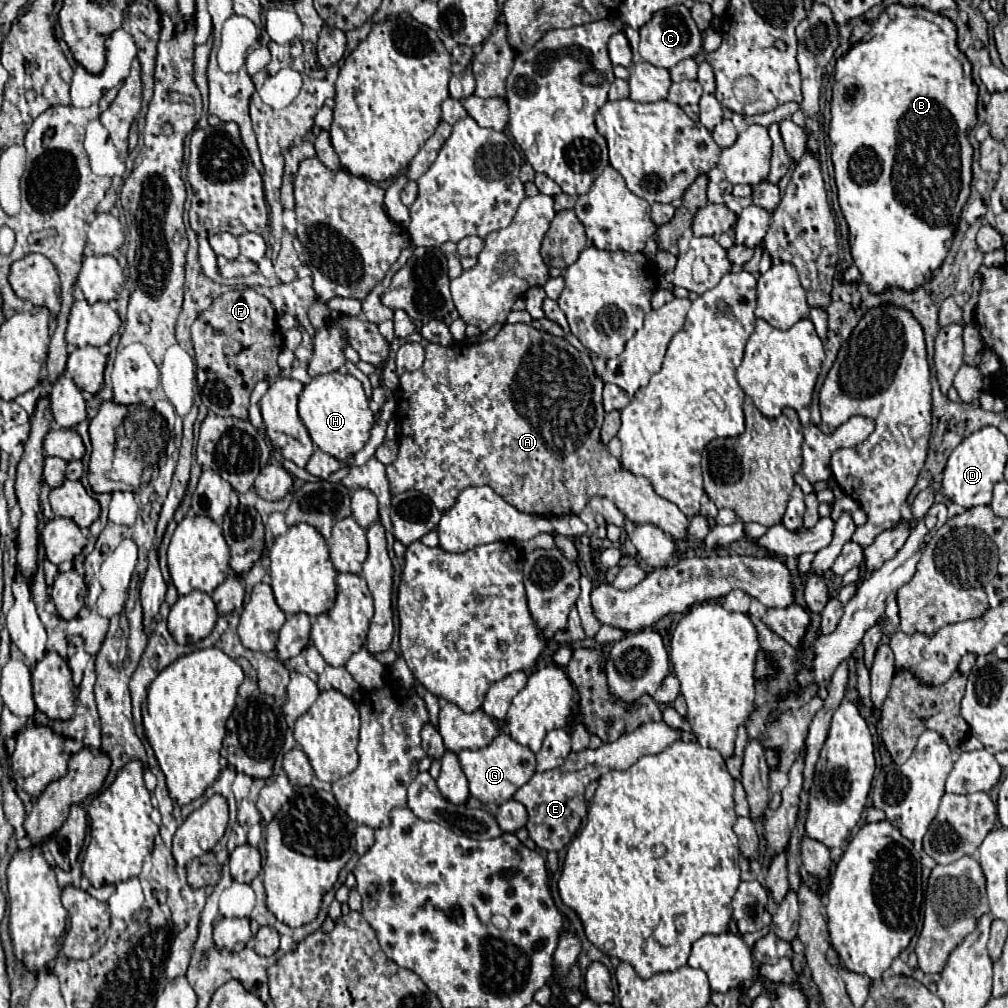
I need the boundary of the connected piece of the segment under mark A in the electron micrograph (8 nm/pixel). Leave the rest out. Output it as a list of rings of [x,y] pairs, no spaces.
[[[514,323],[514,325],[504,325],[500,329],[500,333],[494,339],[488,339],[484,343],[462,343],[462,345],[436,345],[436,343],[428,343],[426,345],[426,359],[424,365],[418,371],[412,373],[404,373],[400,377],[400,397],[398,397],[398,409],[402,409],[402,413],[406,415],[408,423],[410,423],[410,431],[408,435],[400,437],[400,453],[396,457],[394,463],[390,463],[386,467],[388,479],[390,479],[390,493],[398,495],[410,489],[416,489],[424,495],[428,495],[432,499],[432,503],[440,509],[446,511],[454,505],[458,493],[470,485],[488,485],[492,487],[504,501],[508,501],[510,505],[514,505],[516,509],[524,511],[524,513],[532,513],[532,515],[544,515],[544,517],[562,517],[562,515],[578,515],[586,503],[590,501],[590,497],[598,495],[598,497],[606,497],[610,499],[620,513],[634,525],[656,525],[660,531],[664,531],[666,535],[670,535],[676,541],[682,541],[688,537],[688,517],[670,501],[662,499],[660,495],[654,493],[652,485],[648,483],[648,479],[644,477],[636,477],[630,471],[626,471],[622,467],[622,463],[612,457],[606,449],[606,445],[600,441],[600,427],[602,427],[602,419],[604,419],[604,407],[602,407],[602,379],[596,375],[592,361],[588,357],[588,353],[580,353],[578,349],[574,349],[564,337],[554,337],[548,335],[544,331],[538,331],[526,323]]]

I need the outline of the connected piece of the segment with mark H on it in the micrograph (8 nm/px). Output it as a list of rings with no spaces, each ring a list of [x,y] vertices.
[[[334,371],[312,377],[310,383],[304,385],[304,391],[300,393],[298,413],[314,445],[340,461],[348,453],[356,453],[364,447],[364,443],[370,437],[370,429],[376,423],[368,407],[368,397],[362,389],[362,383],[346,371]]]

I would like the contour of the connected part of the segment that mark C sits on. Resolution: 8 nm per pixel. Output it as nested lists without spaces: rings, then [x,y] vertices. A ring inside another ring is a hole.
[[[674,5],[668,9],[662,9],[658,13],[654,13],[654,17],[640,27],[640,45],[638,45],[638,53],[644,61],[656,65],[656,67],[674,67],[678,61],[686,59],[686,57],[694,57],[702,47],[702,33],[698,31],[690,9],[686,9],[684,5]]]

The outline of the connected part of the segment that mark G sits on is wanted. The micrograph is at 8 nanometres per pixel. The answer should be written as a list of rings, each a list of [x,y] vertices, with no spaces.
[[[508,733],[498,735],[488,747],[484,749],[464,749],[458,753],[460,757],[460,765],[468,777],[468,785],[470,785],[470,795],[476,797],[480,803],[484,805],[502,805],[504,801],[512,799],[512,795],[530,781],[530,777],[536,771],[536,757],[534,753],[516,743]]]

